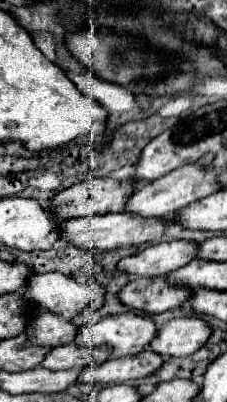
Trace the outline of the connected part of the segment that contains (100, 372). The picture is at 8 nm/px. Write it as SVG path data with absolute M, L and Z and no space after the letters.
M144 350L140 354L120 356L114 360L108 360L104 364L88 366L82 372L82 382L90 384L122 384L130 380L140 380L150 374L154 374L162 366L164 358L158 352Z

